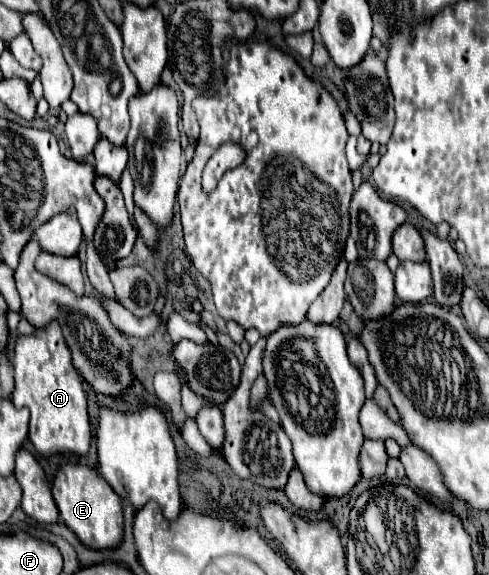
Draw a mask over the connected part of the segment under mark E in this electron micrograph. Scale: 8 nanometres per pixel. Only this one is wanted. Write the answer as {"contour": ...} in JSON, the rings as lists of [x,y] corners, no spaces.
{"contour":[[[62,464],[58,470],[52,494],[60,510],[62,522],[78,536],[78,540],[92,550],[118,548],[124,538],[124,516],[120,496],[102,480],[102,476],[84,464]]]}

